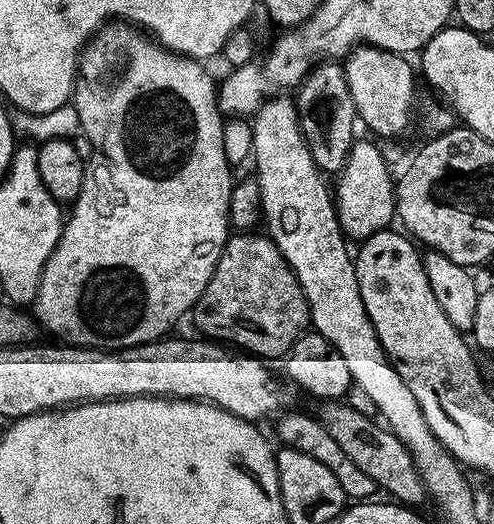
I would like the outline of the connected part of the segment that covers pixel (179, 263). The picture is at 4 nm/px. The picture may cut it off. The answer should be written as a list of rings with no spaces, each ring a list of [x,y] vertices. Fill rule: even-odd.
[[[119,20],[104,25],[101,34],[107,38],[115,38],[103,50],[103,42],[99,36],[92,37],[89,45],[82,51],[81,61],[77,66],[77,77],[73,91],[73,105],[79,117],[79,128],[82,137],[87,137],[91,145],[91,158],[86,159],[83,171],[81,192],[70,207],[63,223],[63,231],[41,272],[39,291],[35,293],[33,314],[38,325],[43,326],[51,334],[56,334],[56,339],[73,346],[86,346],[104,352],[122,352],[136,346],[143,346],[147,342],[158,342],[164,336],[172,333],[171,325],[190,311],[195,302],[205,292],[209,280],[215,271],[215,265],[222,252],[224,244],[229,237],[229,215],[231,213],[231,195],[233,181],[231,182],[232,167],[225,158],[225,149],[222,144],[224,115],[219,112],[216,79],[207,75],[207,70],[202,61],[193,58],[184,58],[156,44],[150,37],[131,38],[122,42],[119,37],[123,34],[124,23]],[[103,54],[107,58],[128,58],[123,71],[112,80],[111,86],[103,90]]]

